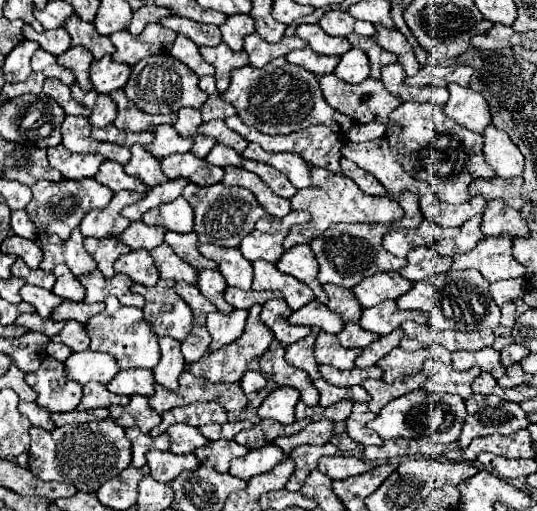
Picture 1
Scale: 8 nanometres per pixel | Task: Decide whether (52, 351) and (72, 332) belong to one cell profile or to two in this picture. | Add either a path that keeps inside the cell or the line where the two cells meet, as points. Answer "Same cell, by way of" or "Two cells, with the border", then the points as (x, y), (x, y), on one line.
Two cells, with the border (58, 337), (61, 343), (67, 345), (67, 347), (71, 348), (74, 352)

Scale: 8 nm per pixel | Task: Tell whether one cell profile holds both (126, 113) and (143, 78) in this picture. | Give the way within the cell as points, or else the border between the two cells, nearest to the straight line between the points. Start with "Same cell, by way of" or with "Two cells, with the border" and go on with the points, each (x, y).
Two cells, with the border (123, 88), (127, 99), (132, 101), (132, 104), (135, 104), (137, 109), (145, 113), (167, 114), (177, 112)

